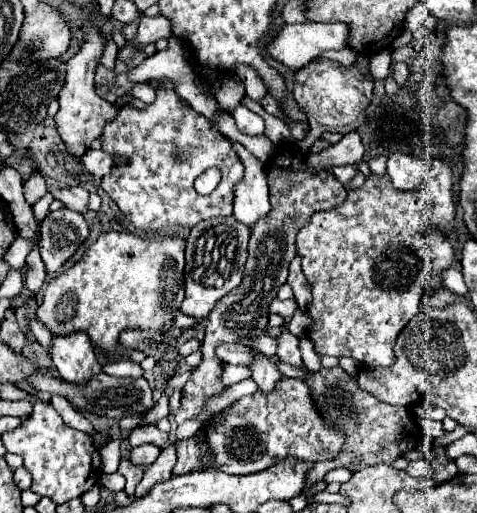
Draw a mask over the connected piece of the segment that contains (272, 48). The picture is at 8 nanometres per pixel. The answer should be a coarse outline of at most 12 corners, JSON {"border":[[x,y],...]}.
{"border":[[343,22],[287,24],[267,46],[289,68],[349,48]]}

